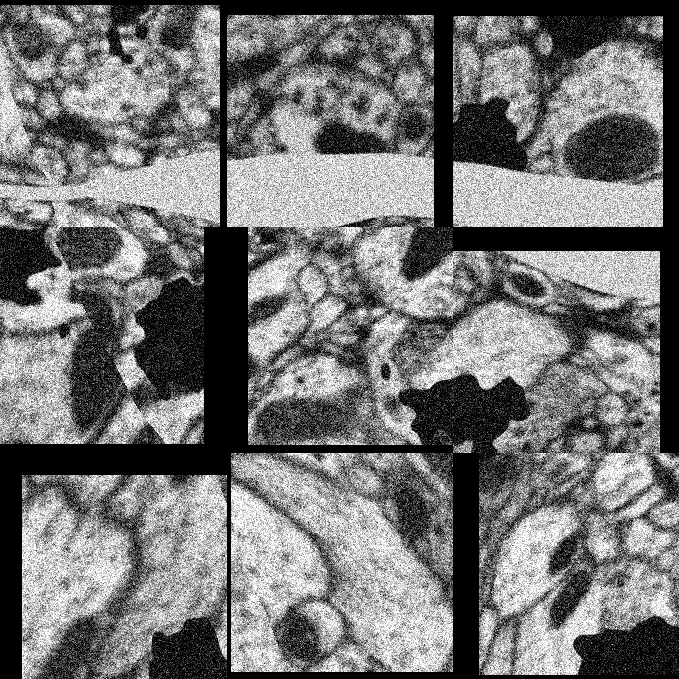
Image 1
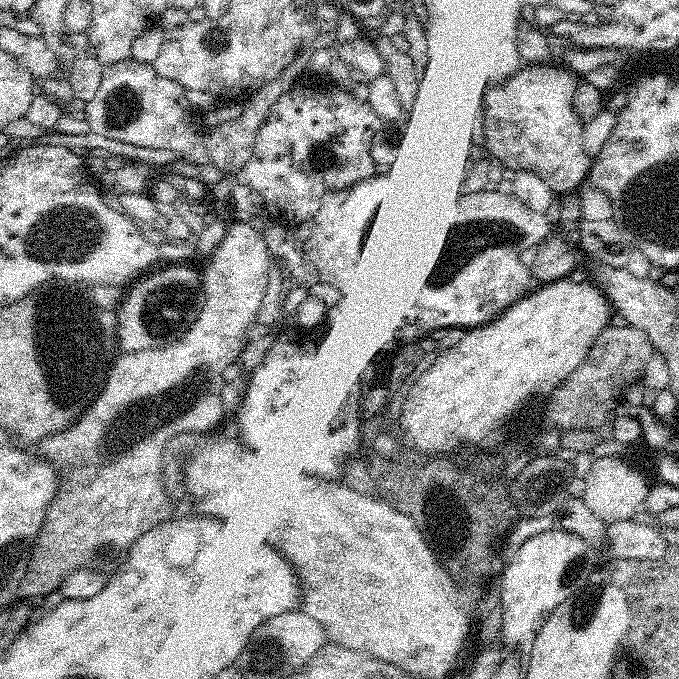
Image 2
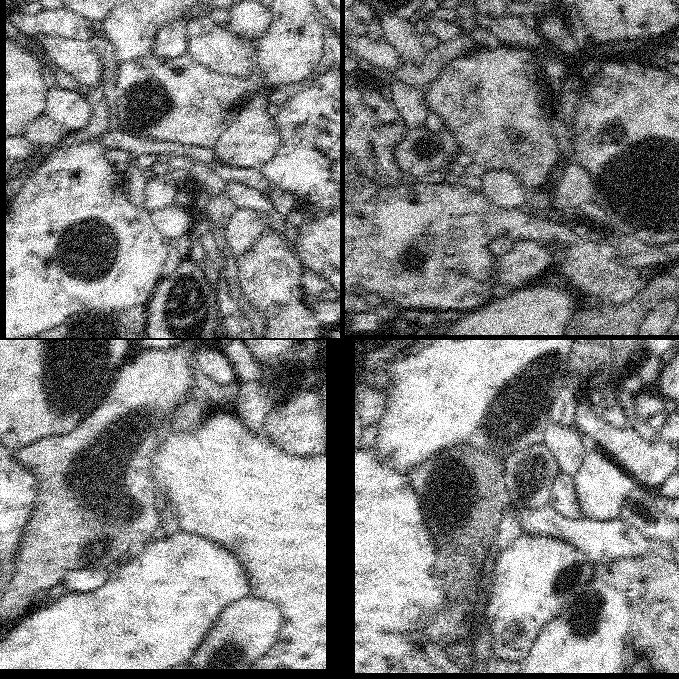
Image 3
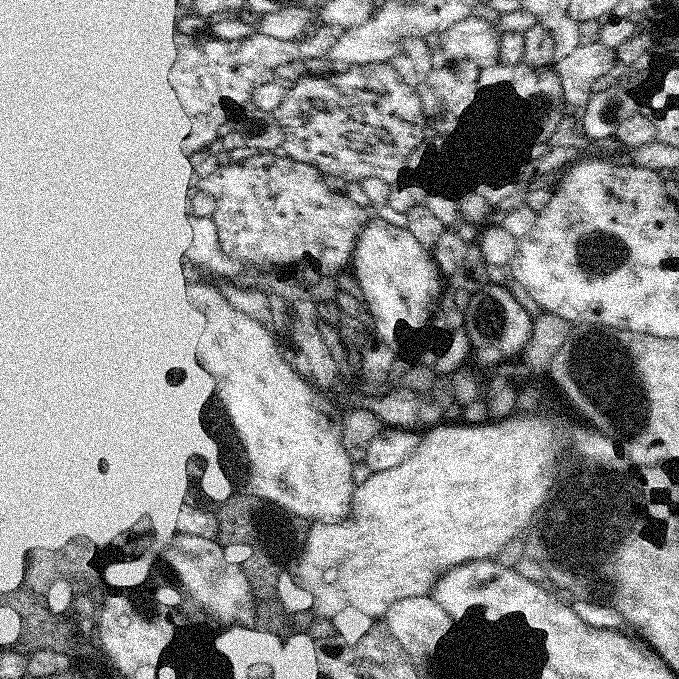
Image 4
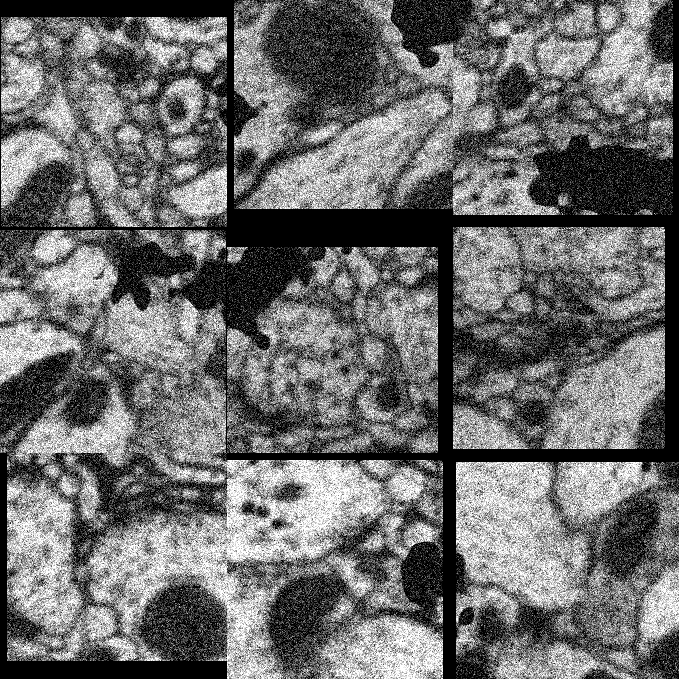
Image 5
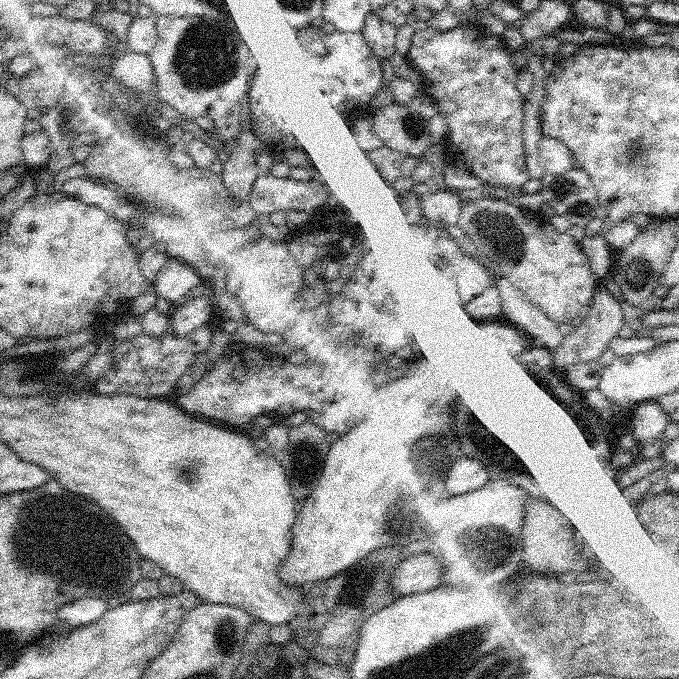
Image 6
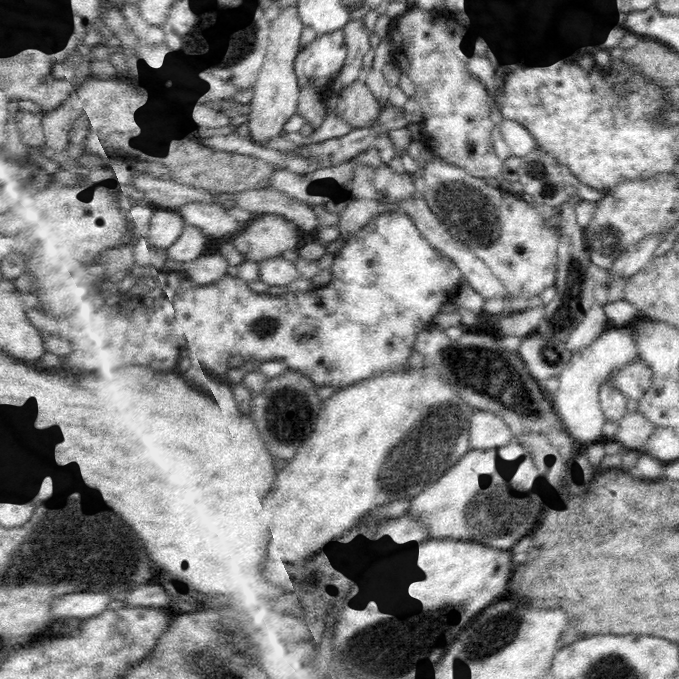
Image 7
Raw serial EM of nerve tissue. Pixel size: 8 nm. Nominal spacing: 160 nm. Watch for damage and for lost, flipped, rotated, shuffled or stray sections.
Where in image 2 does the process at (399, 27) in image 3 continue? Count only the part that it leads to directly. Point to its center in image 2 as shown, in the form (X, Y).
(398, 66)

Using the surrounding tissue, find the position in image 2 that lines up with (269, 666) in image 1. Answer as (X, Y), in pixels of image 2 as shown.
(226, 647)

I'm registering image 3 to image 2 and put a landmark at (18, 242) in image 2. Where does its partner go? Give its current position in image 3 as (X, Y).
(51, 266)

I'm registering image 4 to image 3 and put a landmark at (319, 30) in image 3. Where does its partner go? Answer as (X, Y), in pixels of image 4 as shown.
(379, 44)

